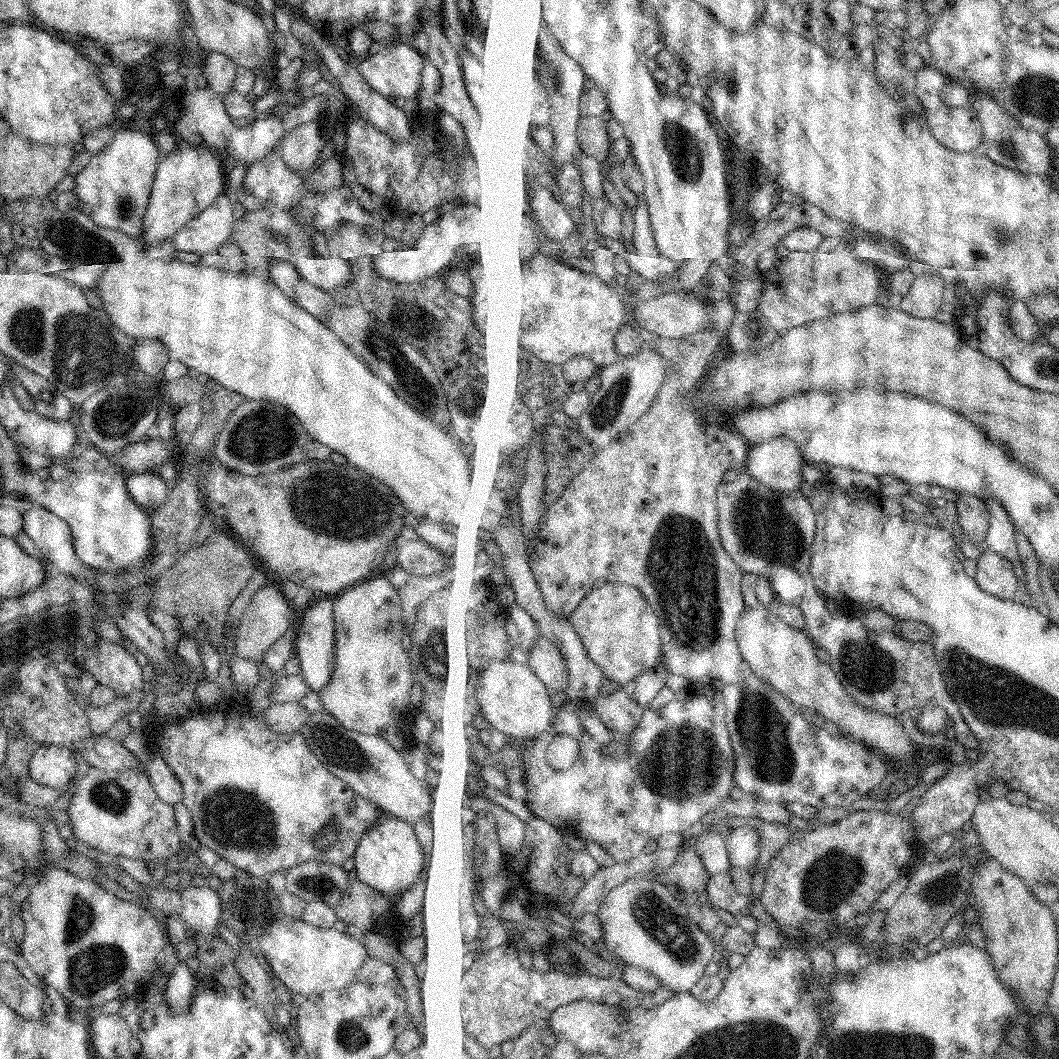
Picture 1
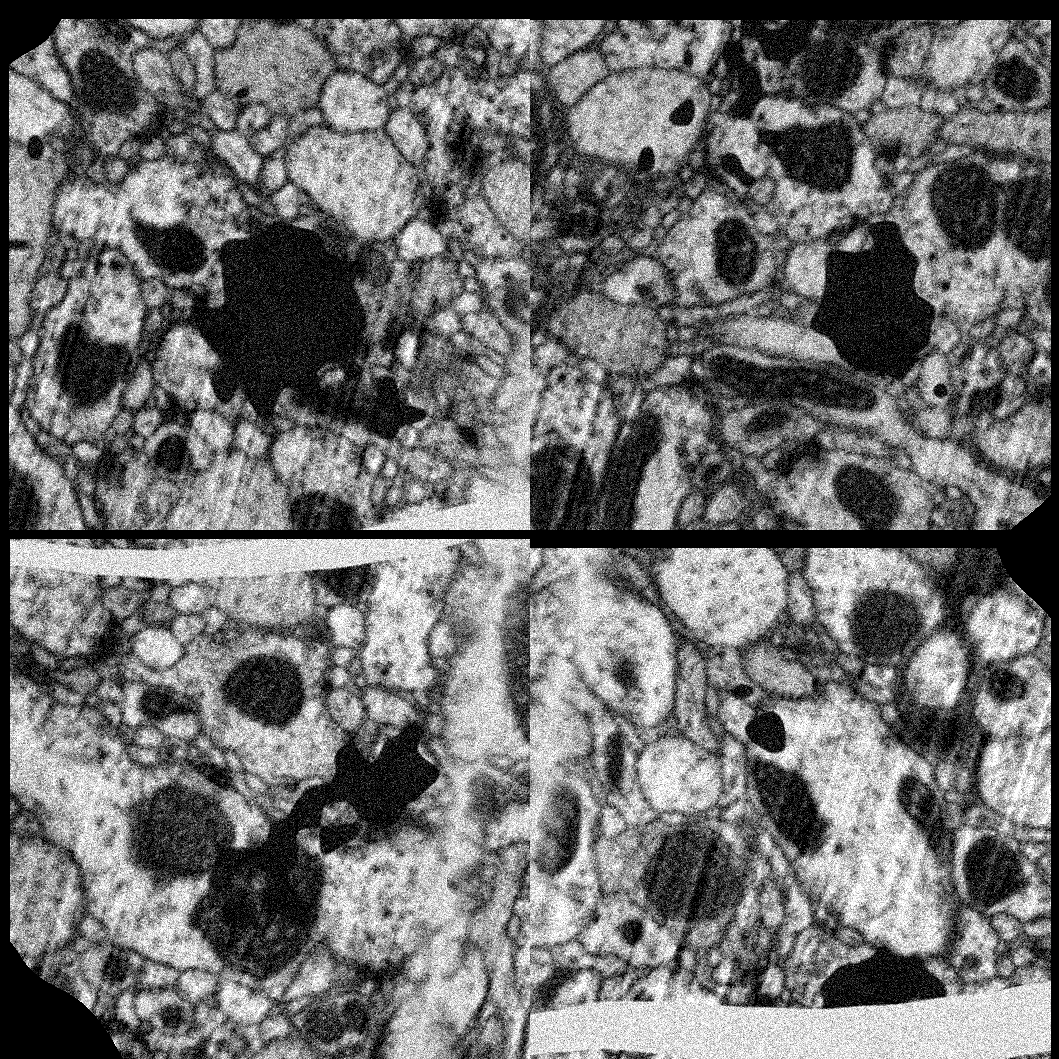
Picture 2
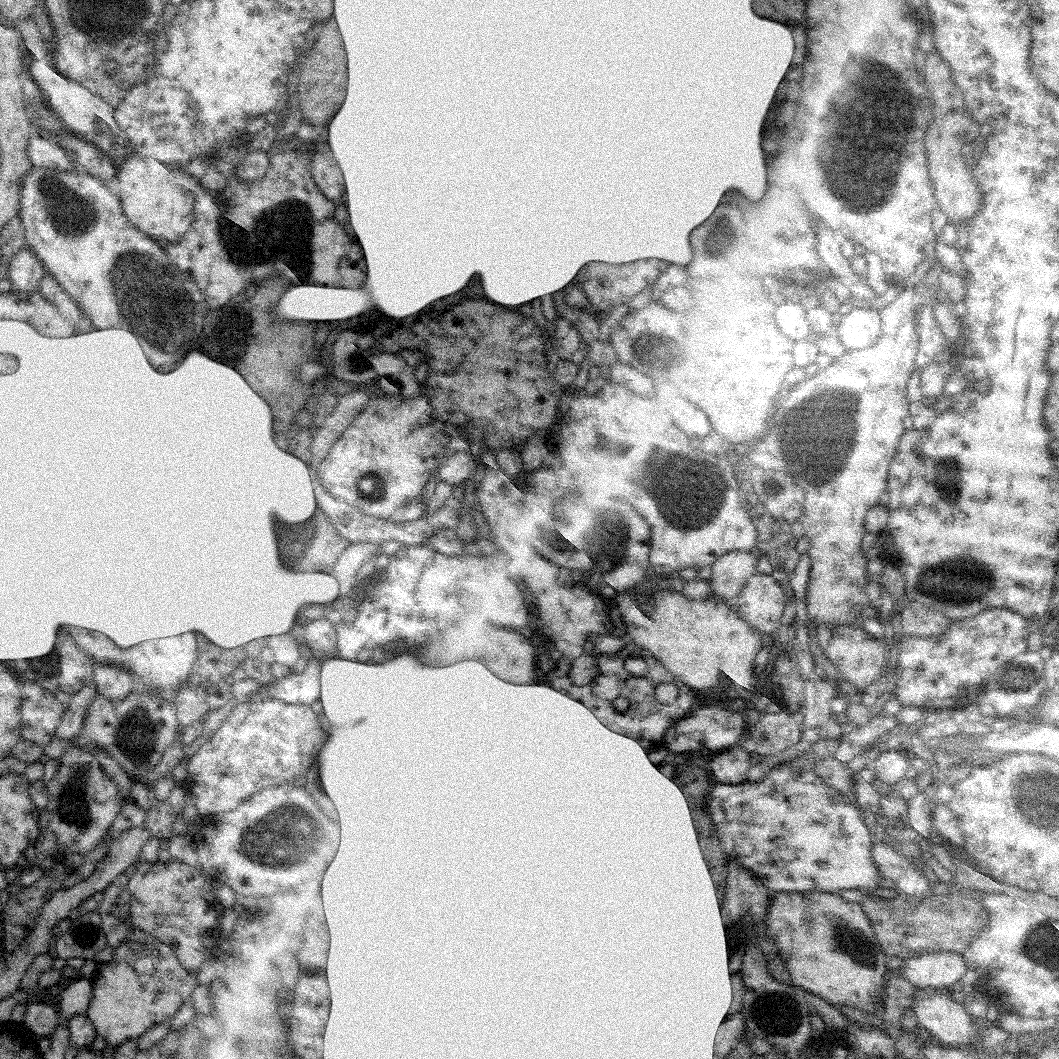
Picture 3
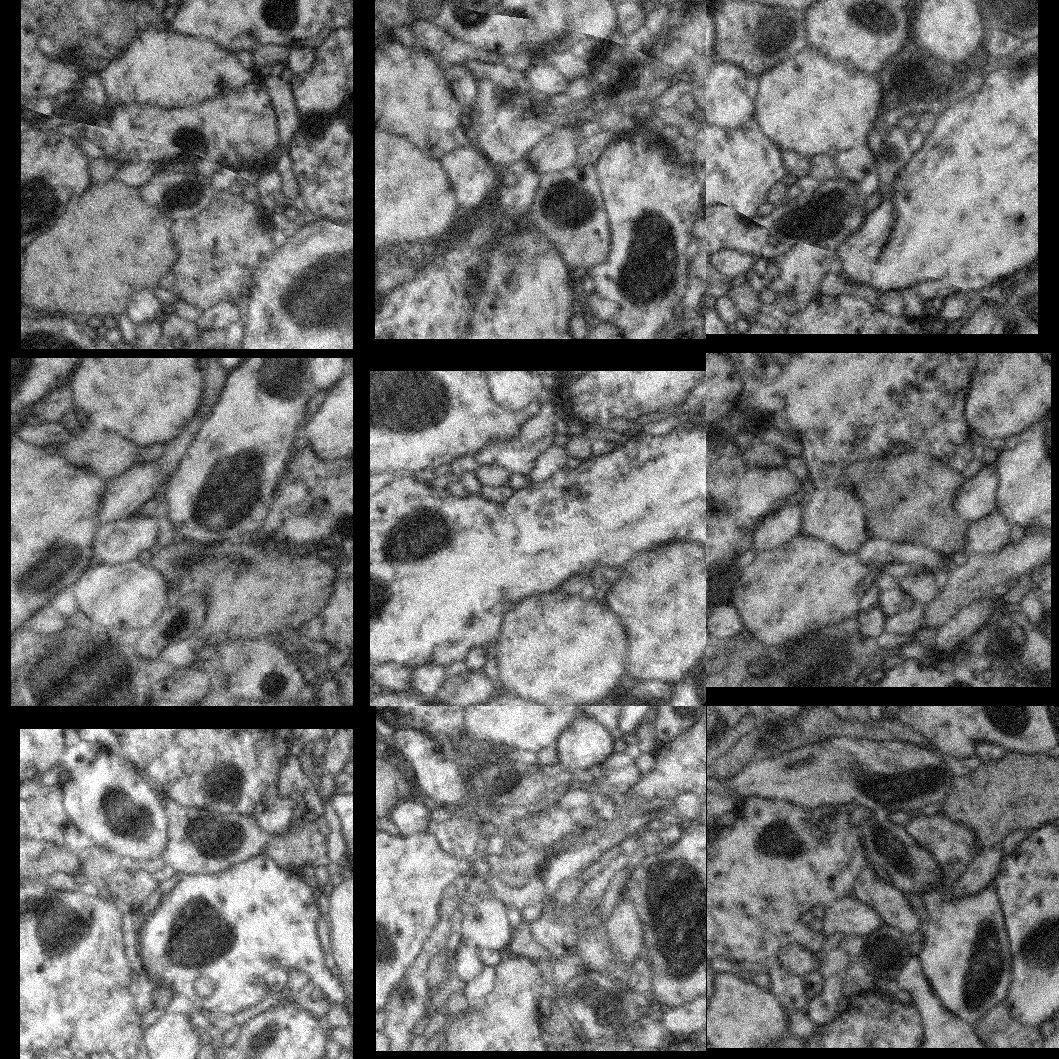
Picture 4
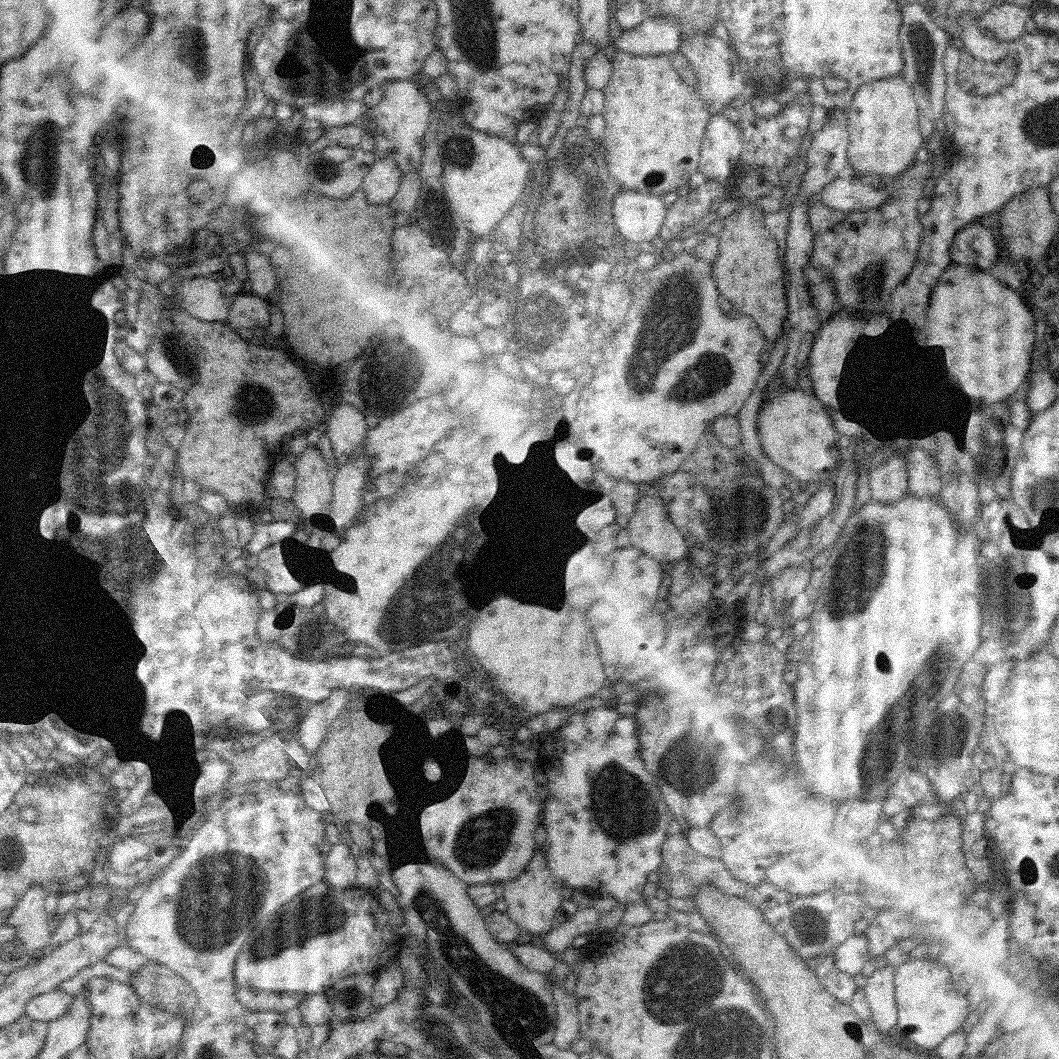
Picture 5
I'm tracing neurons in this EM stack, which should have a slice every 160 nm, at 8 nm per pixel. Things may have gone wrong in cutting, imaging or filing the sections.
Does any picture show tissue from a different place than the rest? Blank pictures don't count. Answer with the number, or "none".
1

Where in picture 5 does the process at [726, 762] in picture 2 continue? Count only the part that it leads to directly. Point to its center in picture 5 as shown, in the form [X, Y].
[819, 507]

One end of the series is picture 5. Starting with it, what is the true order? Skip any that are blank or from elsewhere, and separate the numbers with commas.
5, 2, 4, 3

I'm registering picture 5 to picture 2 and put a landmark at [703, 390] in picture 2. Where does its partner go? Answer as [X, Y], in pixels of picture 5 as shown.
[392, 939]

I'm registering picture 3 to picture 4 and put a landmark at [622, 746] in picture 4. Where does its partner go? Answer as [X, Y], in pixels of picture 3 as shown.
[784, 567]

